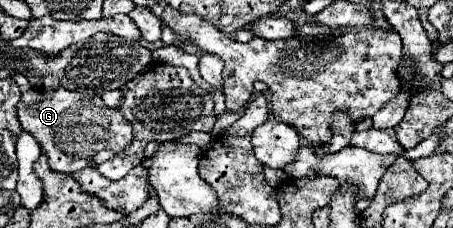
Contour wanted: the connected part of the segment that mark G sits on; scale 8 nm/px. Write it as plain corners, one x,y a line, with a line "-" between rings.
62,86
54,92
46,88
24,92
18,102
18,116
24,130
30,132
38,140
42,152
48,154
50,168
66,174
110,160
114,154
124,150
134,136
132,124
122,116
122,112
104,106
100,96
82,96

